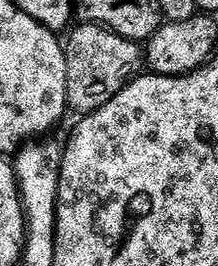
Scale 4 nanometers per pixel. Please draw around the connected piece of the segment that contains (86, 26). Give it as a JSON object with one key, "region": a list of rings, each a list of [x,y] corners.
{"region":[[[86,22],[80,28],[70,29],[71,37],[65,40],[67,53],[67,106],[72,113],[90,114],[101,110],[145,68],[145,52],[136,41],[118,36],[101,24]]]}

